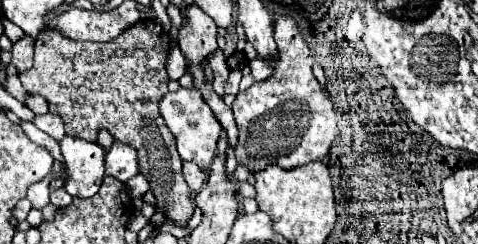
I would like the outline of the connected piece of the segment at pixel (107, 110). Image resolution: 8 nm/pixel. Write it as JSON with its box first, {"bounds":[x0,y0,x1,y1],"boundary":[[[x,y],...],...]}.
{"bounds":[21,19,195,225],"boundary":[[[143,19],[129,27],[119,39],[113,39],[109,43],[81,43],[73,41],[65,35],[61,35],[55,29],[43,29],[37,35],[35,41],[35,63],[29,71],[21,73],[21,83],[27,89],[27,93],[41,95],[49,101],[49,111],[59,115],[65,121],[67,135],[81,137],[85,141],[97,141],[97,133],[101,129],[107,129],[117,141],[127,143],[137,149],[141,173],[149,179],[151,191],[157,199],[157,209],[165,213],[167,219],[173,219],[179,225],[185,225],[189,215],[195,209],[195,203],[191,199],[191,189],[183,179],[181,173],[181,157],[175,149],[173,135],[169,133],[165,119],[159,113],[159,101],[167,95],[167,53],[169,53],[171,37],[169,33],[157,23]]]}

